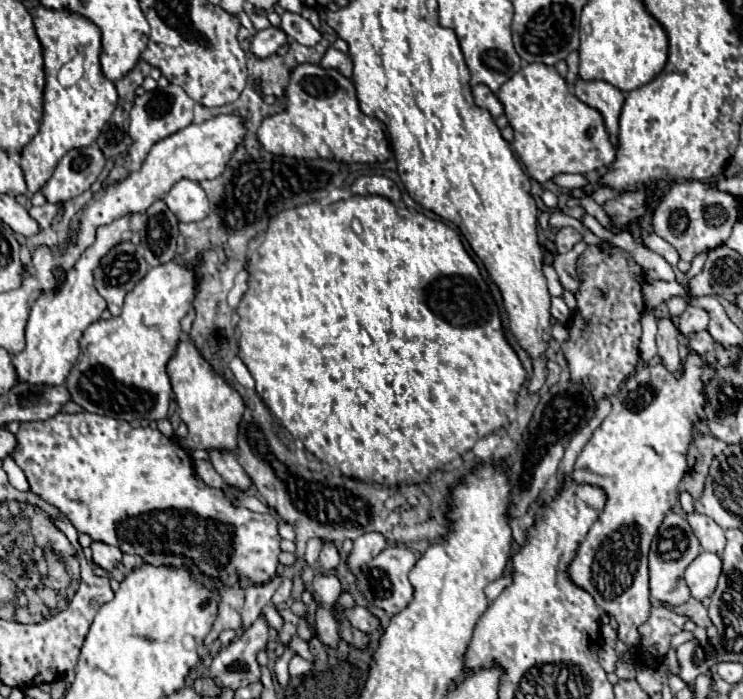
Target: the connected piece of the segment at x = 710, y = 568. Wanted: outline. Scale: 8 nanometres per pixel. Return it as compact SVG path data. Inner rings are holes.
M700 553L698 559L690 563L684 579L694 599L704 601L706 597L714 593L718 577L720 577L720 569L722 569L722 559L716 553Z

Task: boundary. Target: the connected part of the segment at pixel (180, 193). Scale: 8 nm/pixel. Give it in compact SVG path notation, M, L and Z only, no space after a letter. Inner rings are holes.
M178 181L164 197L168 209L178 217L178 221L202 221L208 215L208 199L204 189L196 181Z

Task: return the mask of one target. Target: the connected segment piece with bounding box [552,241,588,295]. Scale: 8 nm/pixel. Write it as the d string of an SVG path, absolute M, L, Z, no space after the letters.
M580 241L570 253L564 253L564 255L558 255L554 253L554 269L562 281L562 287L570 293L578 293L578 287L580 287L580 279L578 279L578 273L576 273L576 259L578 259L578 251L584 251L588 245L584 241Z

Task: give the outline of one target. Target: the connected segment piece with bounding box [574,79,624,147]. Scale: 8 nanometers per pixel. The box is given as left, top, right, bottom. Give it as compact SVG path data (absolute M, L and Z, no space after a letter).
M578 79L574 85L576 97L602 113L604 125L610 137L610 143L618 147L618 119L624 105L624 93L606 81L582 81Z

